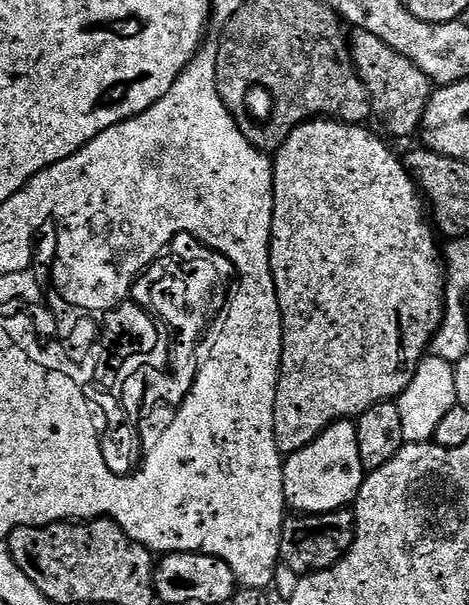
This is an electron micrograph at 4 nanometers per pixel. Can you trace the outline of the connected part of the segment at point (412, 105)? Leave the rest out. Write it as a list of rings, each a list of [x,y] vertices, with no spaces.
[[[355,29],[349,37],[349,48],[358,84],[371,96],[372,114],[380,117],[395,137],[407,137],[414,129],[416,132],[422,126],[433,82],[412,61],[405,59],[405,55],[397,55],[393,47],[381,43],[381,39],[377,39],[377,35],[369,35],[369,31]]]

